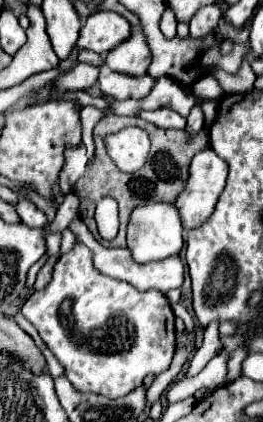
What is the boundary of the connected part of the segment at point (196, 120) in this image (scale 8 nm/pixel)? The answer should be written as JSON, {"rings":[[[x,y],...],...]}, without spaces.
{"rings":[[[197,101],[195,107],[191,109],[189,117],[187,117],[187,133],[189,133],[189,135],[199,133],[199,131],[203,129],[203,121],[205,121],[205,117],[203,117],[203,111],[201,111],[201,103]]]}

